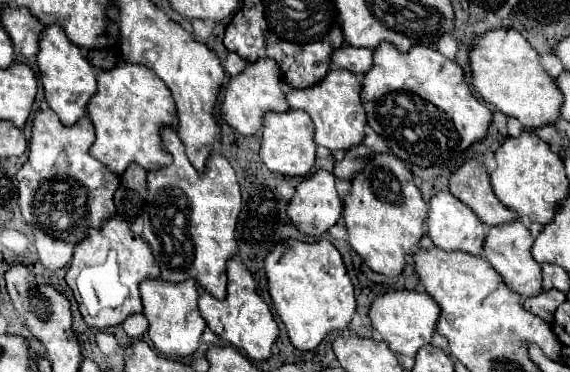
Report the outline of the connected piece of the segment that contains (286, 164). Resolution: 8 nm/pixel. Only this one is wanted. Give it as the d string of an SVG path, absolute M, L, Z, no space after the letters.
M286 111L286 113L268 113L264 117L262 129L262 147L260 157L264 165L286 177L306 177L316 161L316 141L314 141L314 123L306 111Z

